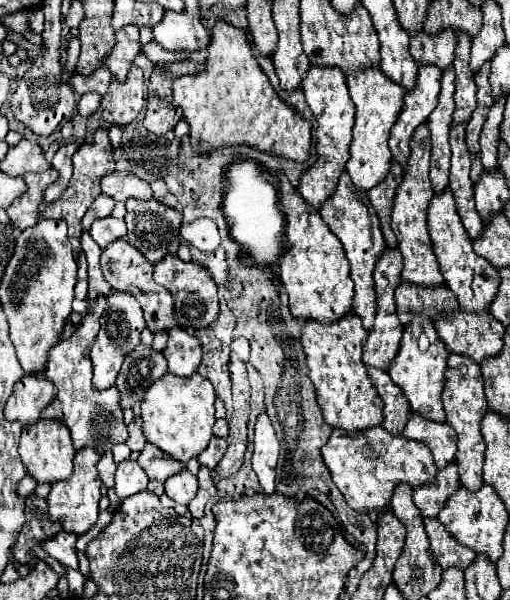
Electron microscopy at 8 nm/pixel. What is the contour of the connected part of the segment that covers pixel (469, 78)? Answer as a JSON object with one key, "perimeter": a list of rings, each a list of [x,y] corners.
{"perimeter":[[[459,33],[457,35],[459,41],[457,41],[457,49],[455,49],[455,113],[453,113],[453,125],[455,123],[467,123],[471,119],[471,113],[475,109],[475,103],[477,103],[477,87],[475,87],[475,81],[473,81],[473,73],[469,69],[469,47],[471,47],[471,39],[465,35],[465,33]]]}

